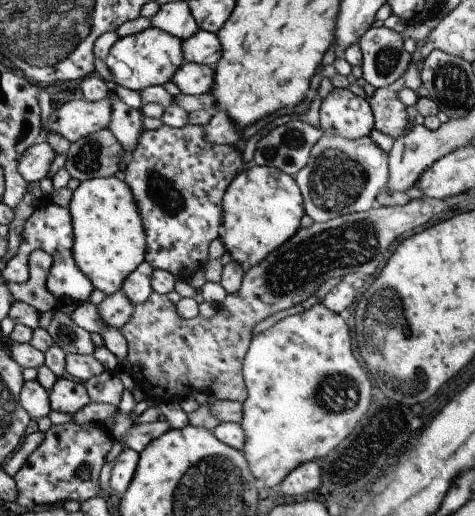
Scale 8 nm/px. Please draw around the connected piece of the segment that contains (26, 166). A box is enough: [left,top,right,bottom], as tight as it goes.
[17,141,56,183]

